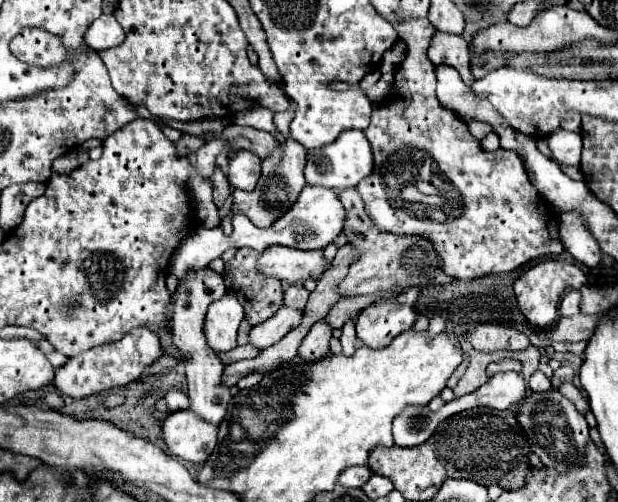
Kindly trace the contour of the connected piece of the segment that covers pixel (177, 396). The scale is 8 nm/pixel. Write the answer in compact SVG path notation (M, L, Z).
M178 390L166 392L166 394L164 394L164 400L166 400L166 404L168 404L172 412L184 410L190 406L188 394Z

